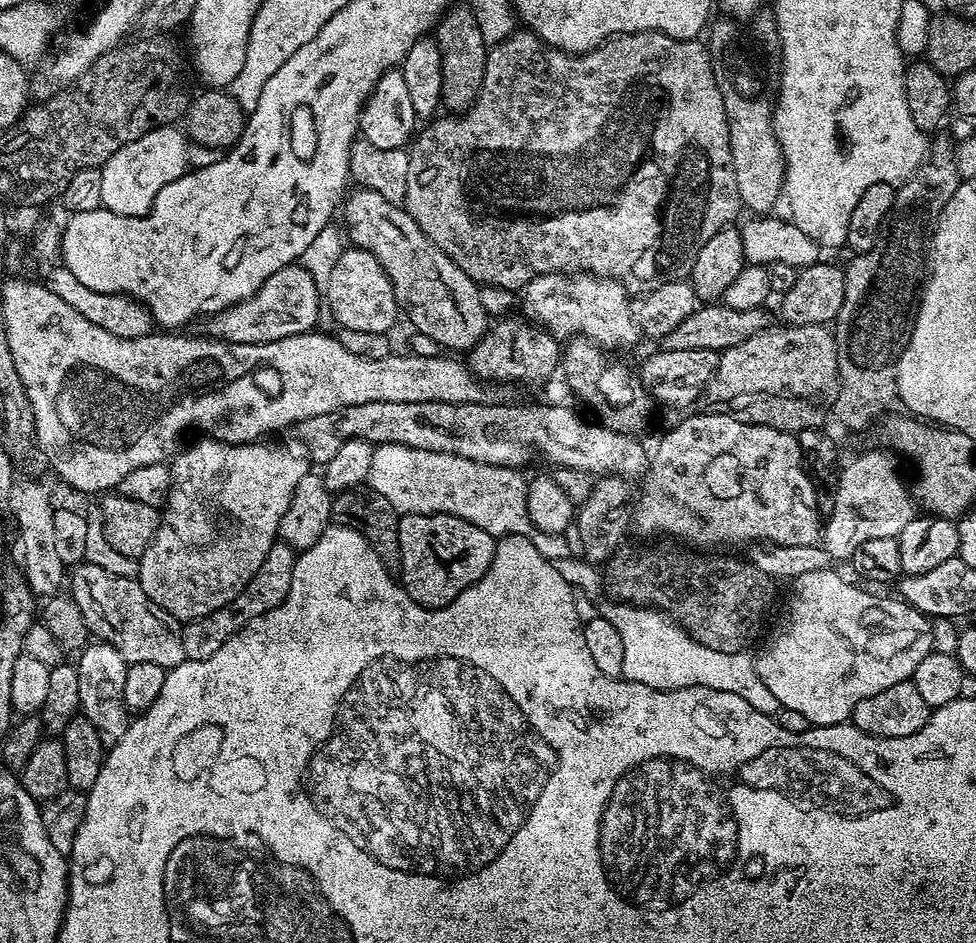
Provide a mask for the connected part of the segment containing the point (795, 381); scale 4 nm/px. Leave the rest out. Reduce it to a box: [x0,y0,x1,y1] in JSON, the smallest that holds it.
[702,324,838,405]

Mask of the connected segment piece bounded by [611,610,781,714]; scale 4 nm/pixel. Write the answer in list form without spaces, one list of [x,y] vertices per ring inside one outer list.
[[[656,610],[651,614],[636,614],[640,616],[611,617],[614,626],[618,626],[618,635],[622,637],[622,670],[623,679],[642,682],[642,686],[650,686],[658,690],[678,690],[690,686],[706,686],[710,690],[726,690],[726,694],[738,694],[738,698],[746,698],[754,710],[775,714],[780,711],[781,705],[770,689],[760,679],[756,669],[756,661],[744,652],[723,652],[722,650],[710,650],[710,646],[702,646],[684,628],[680,627],[670,616]]]

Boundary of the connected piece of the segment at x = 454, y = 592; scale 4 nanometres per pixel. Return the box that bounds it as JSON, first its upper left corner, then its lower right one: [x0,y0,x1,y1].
[398,512,497,608]

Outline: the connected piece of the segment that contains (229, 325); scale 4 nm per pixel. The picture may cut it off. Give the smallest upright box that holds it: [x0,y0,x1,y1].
[210,262,322,342]

